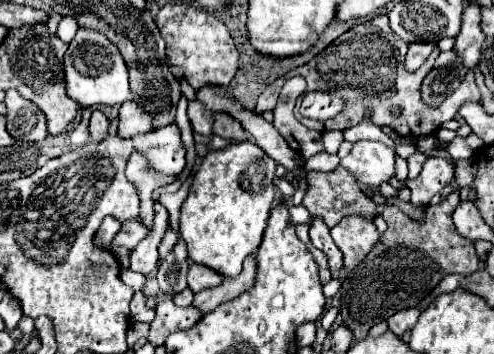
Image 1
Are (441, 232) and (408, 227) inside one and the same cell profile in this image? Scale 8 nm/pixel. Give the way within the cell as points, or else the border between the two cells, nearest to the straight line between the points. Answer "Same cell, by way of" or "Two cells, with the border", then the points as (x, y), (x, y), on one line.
Same cell, by way of (423, 229)

